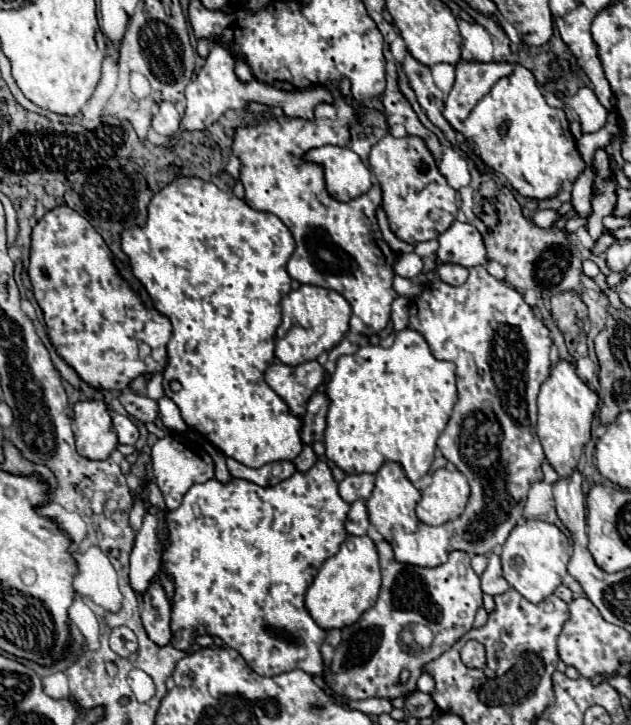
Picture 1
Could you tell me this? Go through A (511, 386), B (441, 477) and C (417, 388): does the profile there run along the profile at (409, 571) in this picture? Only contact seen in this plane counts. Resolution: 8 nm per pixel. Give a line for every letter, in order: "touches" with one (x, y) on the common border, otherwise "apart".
A: touches (424, 566)
B: apart
C: apart

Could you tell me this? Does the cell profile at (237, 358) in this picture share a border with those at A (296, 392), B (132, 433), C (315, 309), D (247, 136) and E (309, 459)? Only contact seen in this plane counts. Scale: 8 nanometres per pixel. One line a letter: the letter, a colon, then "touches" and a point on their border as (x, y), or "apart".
A: touches (276, 392)
B: apart
C: touches (278, 325)
D: touches (284, 225)
E: touches (299, 453)

